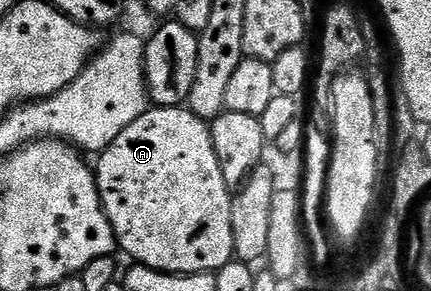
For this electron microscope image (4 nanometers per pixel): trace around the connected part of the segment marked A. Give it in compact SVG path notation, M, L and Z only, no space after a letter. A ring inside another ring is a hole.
M185 106L181 107L154 107L148 109L132 125L112 141L106 150L97 156L96 178L98 192L102 198L102 207L106 210L108 221L118 238L118 246L134 258L135 264L150 267L154 271L166 271L169 275L200 275L203 273L217 273L224 265L228 265L235 258L234 238L232 237L232 198L231 188L226 186L224 173L220 173L220 161L216 157L216 149L212 145L212 137L207 120L196 117Z

